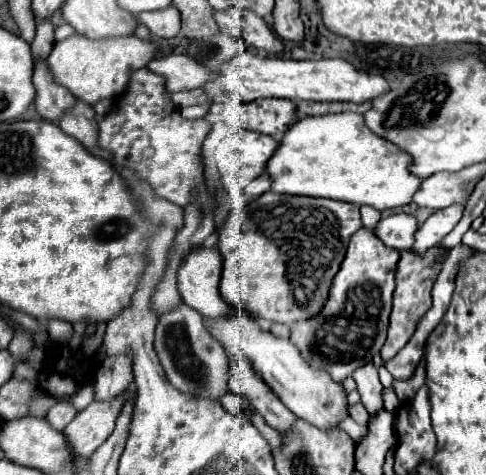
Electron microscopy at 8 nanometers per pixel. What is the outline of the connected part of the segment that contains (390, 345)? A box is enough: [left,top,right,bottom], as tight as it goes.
[378,251,441,388]

